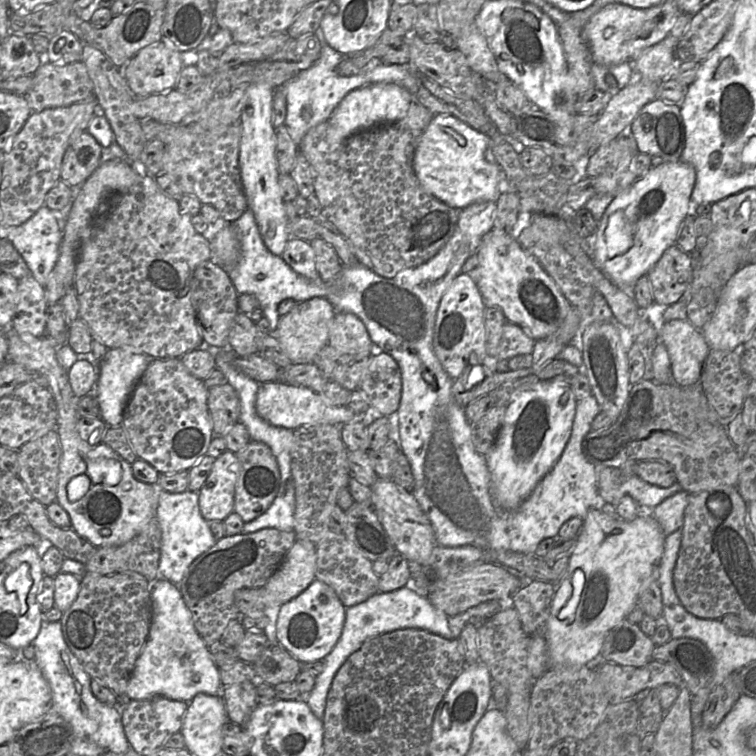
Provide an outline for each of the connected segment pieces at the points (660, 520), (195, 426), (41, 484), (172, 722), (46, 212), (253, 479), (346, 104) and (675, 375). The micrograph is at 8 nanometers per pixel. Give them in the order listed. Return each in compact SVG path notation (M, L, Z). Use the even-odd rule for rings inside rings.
M679 491L664 499L652 510L648 510L666 536L683 527L688 500L689 493Z
M180 358L151 359L134 387L124 411L122 427L139 459L152 465L160 474L189 471L204 455L215 436L208 409L208 389L203 380L194 377Z
M56 428L18 450L17 476L31 496L44 506L56 501L61 455Z
M166 697L131 700L121 710L123 728L130 746L139 755L144 755L163 747L170 736L180 732L187 706L188 702L172 700Z
M45 204L26 222L7 228L7 239L26 261L31 274L45 287L59 257L66 211L52 211Z
M251 440L235 454L238 460L238 474L234 495L234 512L246 523L263 514L278 494L281 475L276 457L263 442Z
M374 83L355 89L342 99L327 120L327 141L330 145L340 145L360 131L397 122L406 116L411 101L411 94L394 83Z
M671 320L665 322L659 331L659 341L669 355L672 381L679 386L698 383L710 351L701 331L688 320Z

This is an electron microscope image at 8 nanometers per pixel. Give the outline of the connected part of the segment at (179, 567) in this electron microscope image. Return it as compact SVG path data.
M159 490L156 518L162 531L159 577L179 585L191 563L215 545L217 540L210 530L209 522L200 512L198 492L186 490L181 493L169 493Z

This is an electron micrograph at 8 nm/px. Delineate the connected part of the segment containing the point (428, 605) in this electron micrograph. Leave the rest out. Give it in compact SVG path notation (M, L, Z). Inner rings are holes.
M405 586L392 592L378 592L366 601L347 608L341 637L325 657L324 670L316 677L314 688L306 696L306 702L313 714L322 720L333 679L351 654L371 638L404 628L423 629L448 640L454 639L449 627L448 616L437 609L427 597L419 595Z

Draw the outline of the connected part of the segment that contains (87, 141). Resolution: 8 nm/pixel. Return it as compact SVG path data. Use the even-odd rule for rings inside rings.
M84 131L67 148L61 168L61 179L71 187L81 186L102 162L102 146Z

